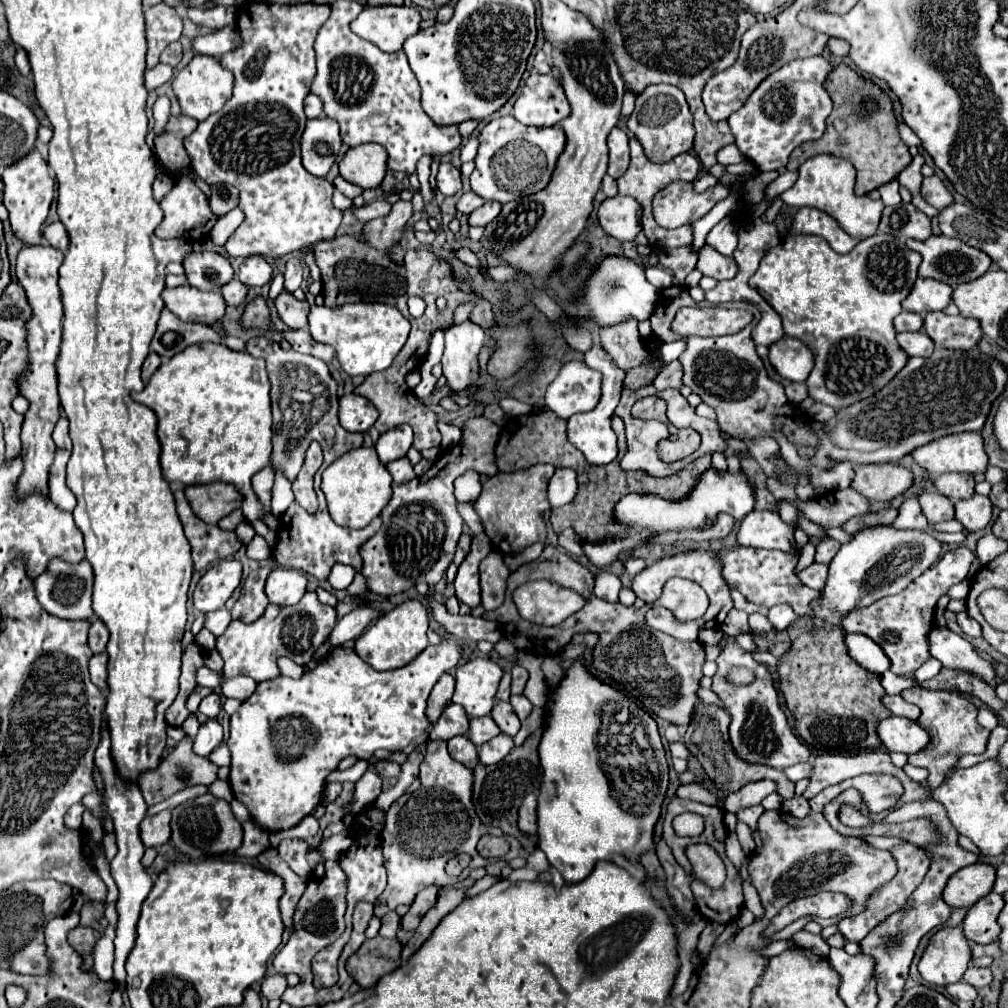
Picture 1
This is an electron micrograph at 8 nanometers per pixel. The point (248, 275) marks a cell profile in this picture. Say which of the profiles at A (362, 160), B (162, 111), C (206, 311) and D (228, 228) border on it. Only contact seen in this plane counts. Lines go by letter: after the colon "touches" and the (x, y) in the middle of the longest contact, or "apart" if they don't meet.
A: apart
B: apart
C: apart
D: apart

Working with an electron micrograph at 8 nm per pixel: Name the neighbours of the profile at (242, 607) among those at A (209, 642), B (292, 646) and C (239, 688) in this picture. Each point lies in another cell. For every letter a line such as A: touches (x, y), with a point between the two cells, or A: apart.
A: apart
B: touches (252, 621)
C: apart

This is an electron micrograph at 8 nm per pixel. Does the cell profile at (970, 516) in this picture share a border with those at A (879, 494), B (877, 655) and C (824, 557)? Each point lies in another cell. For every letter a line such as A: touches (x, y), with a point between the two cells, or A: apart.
A: apart
B: apart
C: apart

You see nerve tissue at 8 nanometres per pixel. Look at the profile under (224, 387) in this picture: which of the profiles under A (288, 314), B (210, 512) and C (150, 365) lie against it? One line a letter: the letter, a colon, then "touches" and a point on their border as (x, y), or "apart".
A: apart
B: touches (228, 484)
C: touches (155, 372)

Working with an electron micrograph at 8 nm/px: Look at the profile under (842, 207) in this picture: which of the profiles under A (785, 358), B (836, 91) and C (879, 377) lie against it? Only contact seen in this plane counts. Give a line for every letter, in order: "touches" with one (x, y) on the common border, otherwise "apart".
A: apart
B: touches (846, 160)
C: touches (870, 235)

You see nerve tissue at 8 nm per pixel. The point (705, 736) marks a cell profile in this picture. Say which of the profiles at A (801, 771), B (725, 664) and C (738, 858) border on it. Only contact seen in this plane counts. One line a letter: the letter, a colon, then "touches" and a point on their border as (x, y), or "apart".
A: touches (788, 777)
B: touches (740, 757)
C: apart

